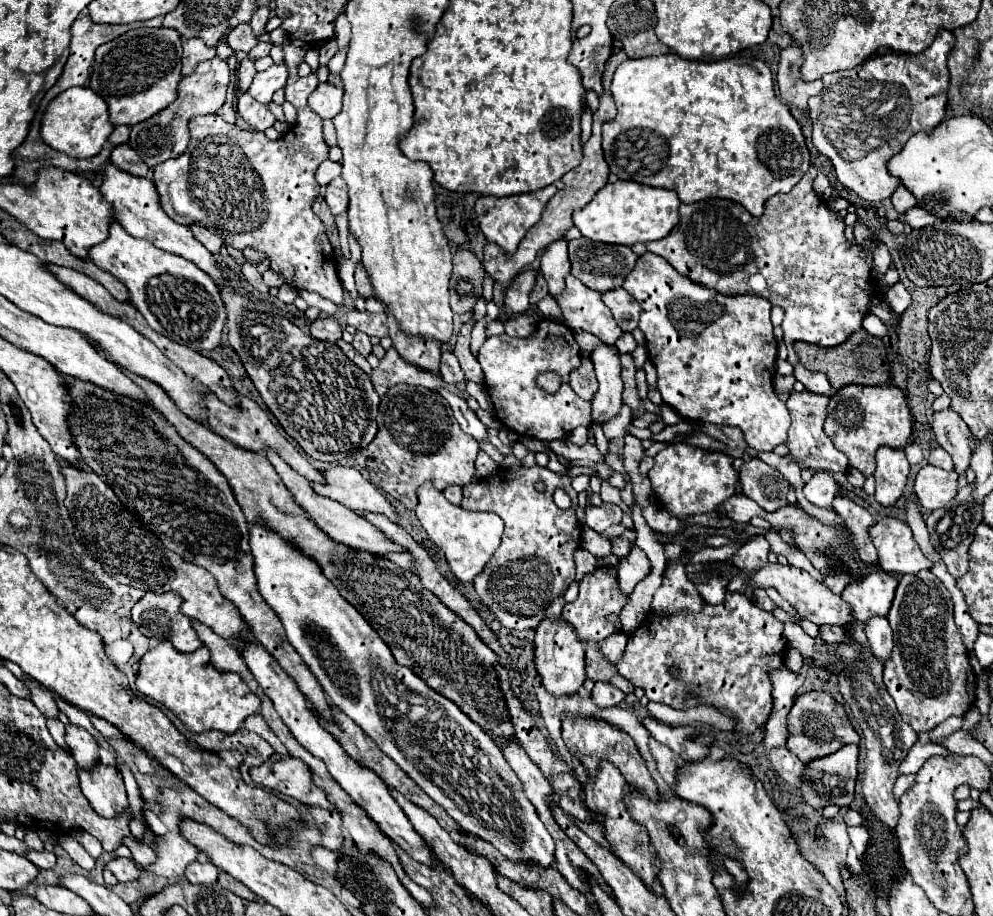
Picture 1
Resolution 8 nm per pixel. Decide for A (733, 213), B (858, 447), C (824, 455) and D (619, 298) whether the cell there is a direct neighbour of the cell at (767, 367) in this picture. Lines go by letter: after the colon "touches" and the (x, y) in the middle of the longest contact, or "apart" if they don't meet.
A: touches (704, 285)
B: apart
C: touches (790, 421)
D: touches (636, 300)

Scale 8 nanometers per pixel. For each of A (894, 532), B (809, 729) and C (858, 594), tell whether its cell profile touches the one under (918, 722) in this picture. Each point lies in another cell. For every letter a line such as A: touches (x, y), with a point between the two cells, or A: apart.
A: touches (915, 573)
B: apart
C: touches (894, 595)

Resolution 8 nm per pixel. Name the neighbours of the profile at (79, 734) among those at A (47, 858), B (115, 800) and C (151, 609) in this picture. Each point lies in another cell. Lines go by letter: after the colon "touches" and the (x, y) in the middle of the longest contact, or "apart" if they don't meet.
A: apart
B: touches (89, 770)
C: apart

